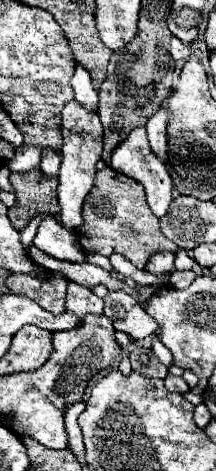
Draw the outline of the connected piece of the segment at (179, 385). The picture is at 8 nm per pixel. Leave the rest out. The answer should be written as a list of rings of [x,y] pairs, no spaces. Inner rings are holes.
[[[168,374],[166,378],[164,378],[164,384],[166,384],[166,388],[170,390],[170,392],[180,392],[180,394],[186,394],[190,388],[188,388],[188,384],[186,384],[186,380],[182,378],[182,376],[172,376],[172,374]]]

